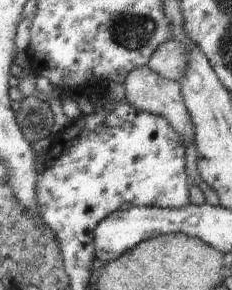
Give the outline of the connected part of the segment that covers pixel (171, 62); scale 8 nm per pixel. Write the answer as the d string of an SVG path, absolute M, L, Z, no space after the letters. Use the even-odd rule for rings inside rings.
M168 40L157 47L148 62L148 69L167 80L177 81L184 77L188 52L176 40Z

